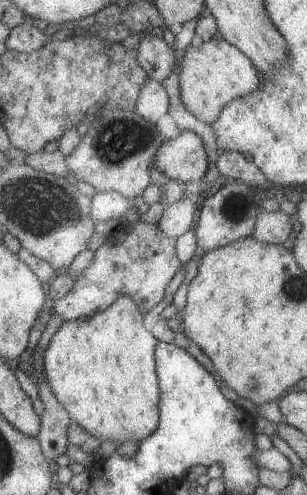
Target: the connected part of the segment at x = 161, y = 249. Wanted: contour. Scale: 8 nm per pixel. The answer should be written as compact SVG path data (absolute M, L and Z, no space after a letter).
M137 221L125 223L108 236L107 242L103 244L94 254L91 264L76 278L74 287L69 294L56 301L50 301L43 316L58 315L63 322L73 319L92 317L101 311L106 311L118 298L130 296L145 314L157 306L163 300L163 294L169 286L169 282L175 278L181 266L177 250L178 238L165 234L159 224L149 224Z

